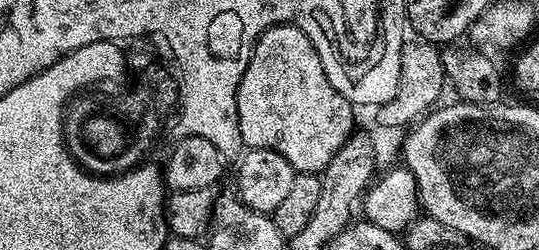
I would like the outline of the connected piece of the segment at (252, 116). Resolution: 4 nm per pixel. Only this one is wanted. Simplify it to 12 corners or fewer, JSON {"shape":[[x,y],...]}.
{"shape":[[272,26],[238,84],[245,147],[320,174],[354,132],[306,32]]}

